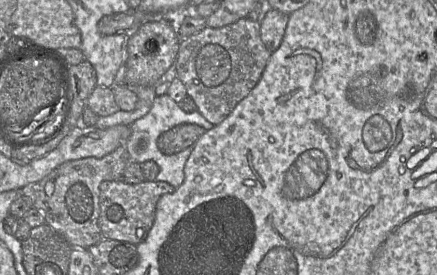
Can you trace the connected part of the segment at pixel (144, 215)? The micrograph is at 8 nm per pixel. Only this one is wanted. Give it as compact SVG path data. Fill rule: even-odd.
M123 180L101 182L98 226L103 239L129 242L135 246L144 241L154 222L157 201L162 195L174 190L175 188L168 182L157 180L137 184L129 184Z

